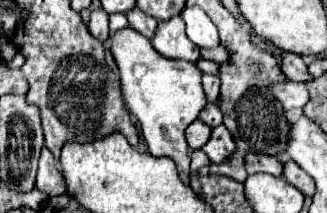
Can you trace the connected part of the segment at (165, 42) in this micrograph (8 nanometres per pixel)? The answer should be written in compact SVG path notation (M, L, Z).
M174 16L166 22L158 22L156 34L152 38L152 46L166 58L180 58L188 62L196 62L200 58L200 48L194 42L190 42L184 32L182 16Z

